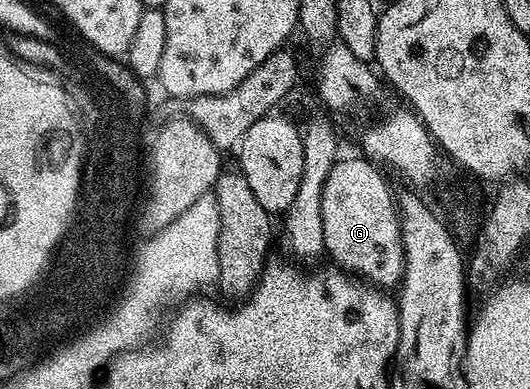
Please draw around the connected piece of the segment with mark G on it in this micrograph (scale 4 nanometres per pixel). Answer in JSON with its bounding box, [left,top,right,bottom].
[321,156,405,287]

